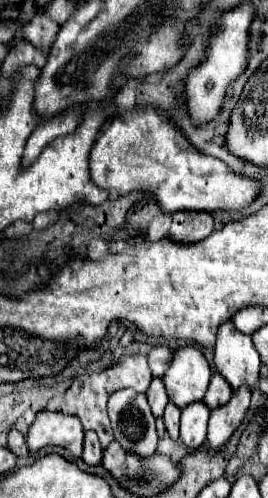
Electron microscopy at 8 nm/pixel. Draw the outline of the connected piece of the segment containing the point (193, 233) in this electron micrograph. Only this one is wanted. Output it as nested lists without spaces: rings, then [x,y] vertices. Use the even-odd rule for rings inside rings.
[[[178,212],[172,216],[172,228],[170,228],[170,240],[178,244],[194,244],[202,238],[206,238],[214,228],[214,220],[210,212]],[[190,214],[190,218],[186,218]],[[180,216],[180,218],[176,218]]]

